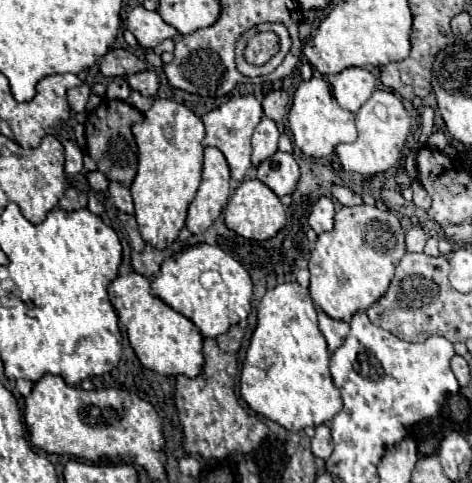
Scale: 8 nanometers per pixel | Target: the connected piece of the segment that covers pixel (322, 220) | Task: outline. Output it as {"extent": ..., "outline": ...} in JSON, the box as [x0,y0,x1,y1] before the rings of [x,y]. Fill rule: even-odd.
{"extent":[309,197,333,233],"outline":[[[319,197],[319,201],[313,205],[311,213],[309,213],[309,227],[315,231],[315,233],[321,233],[321,231],[329,231],[333,227],[333,203],[329,197]]]}

